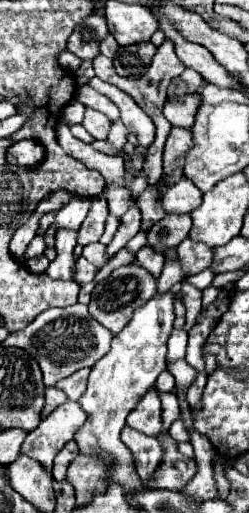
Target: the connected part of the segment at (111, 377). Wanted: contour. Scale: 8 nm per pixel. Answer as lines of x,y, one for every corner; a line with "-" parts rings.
172,291
166,293
156,293
152,299
148,299
142,307
138,307
138,311
134,311
134,317
130,319
130,323
112,339
112,349
110,353
106,353
94,367
92,373
88,377
88,389
86,393
80,397
80,407
86,411
88,419
82,425
82,431
78,431
78,435
74,437
78,447
86,453
94,453
94,455
102,455
108,461
114,463
112,471
110,471
110,481
120,483
128,493
134,493
138,489
142,489
142,483
138,483
138,477
134,475
134,467
130,467
132,463
132,455
128,451
128,447
122,443
120,439
120,431
126,425
126,417
128,413
136,407
138,403
138,395
142,395
148,387
154,385
156,377
166,369
166,343
168,337
172,333
172,323
174,323
176,315
174,315
174,295

